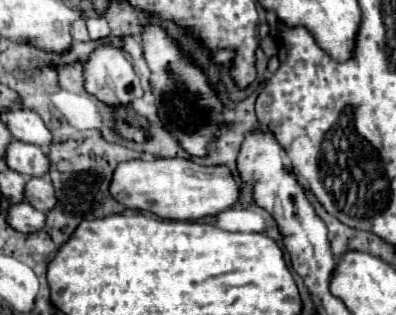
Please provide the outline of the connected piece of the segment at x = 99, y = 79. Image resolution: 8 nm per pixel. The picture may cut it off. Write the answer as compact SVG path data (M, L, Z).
M98 45L90 53L88 61L84 63L84 89L92 97L96 97L100 103L104 103L104 105L108 105L112 109L128 107L134 99L144 95L142 79L136 77L136 71L134 71L132 63L124 57L122 49L112 47L112 45Z

